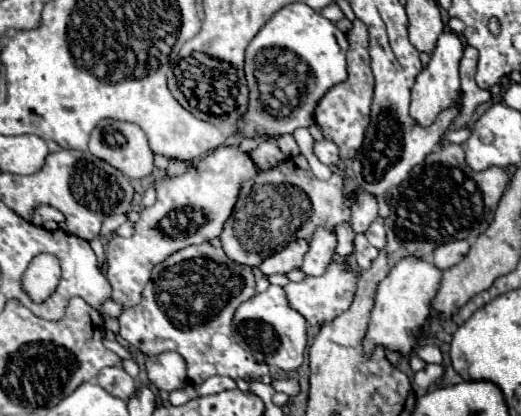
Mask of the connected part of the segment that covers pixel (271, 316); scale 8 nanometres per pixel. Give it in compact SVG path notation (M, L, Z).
M270 285L266 293L254 295L248 303L242 303L234 313L232 329L234 329L234 341L256 359L284 371L294 371L302 365L308 341L306 319L290 307L282 287Z

